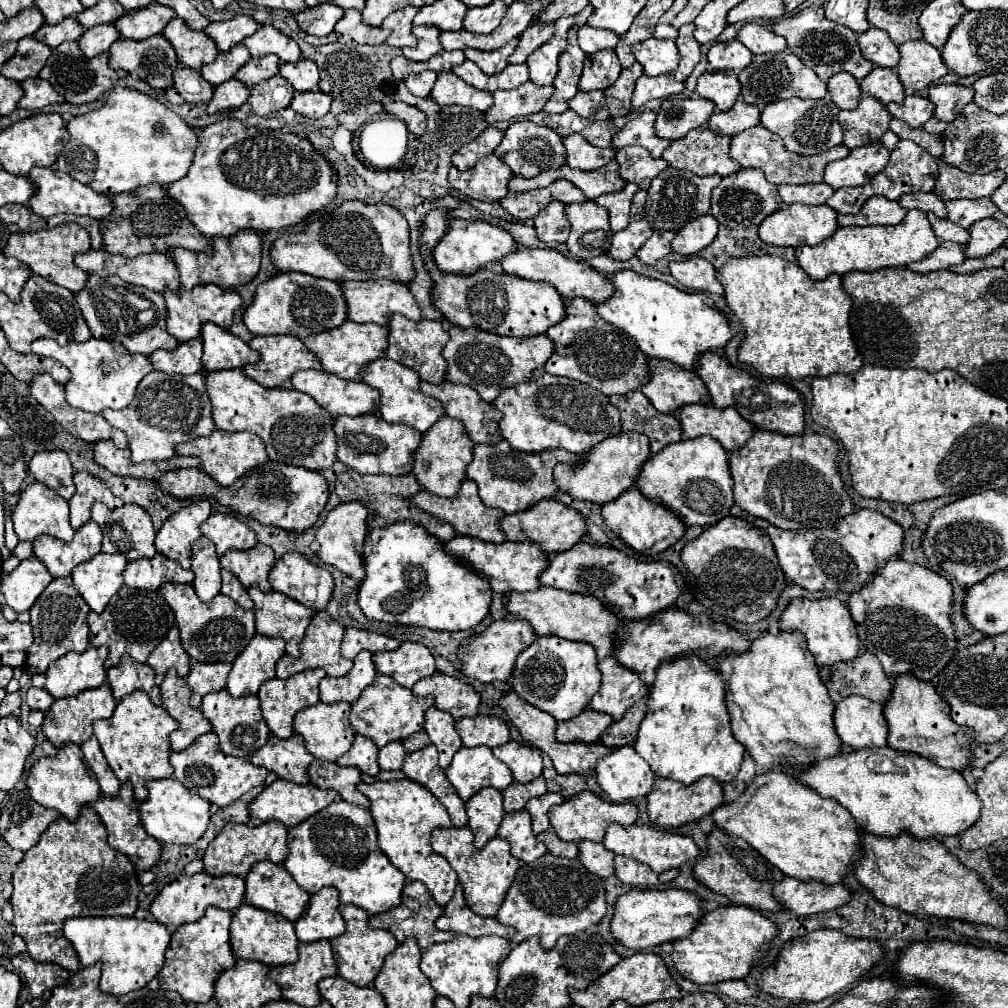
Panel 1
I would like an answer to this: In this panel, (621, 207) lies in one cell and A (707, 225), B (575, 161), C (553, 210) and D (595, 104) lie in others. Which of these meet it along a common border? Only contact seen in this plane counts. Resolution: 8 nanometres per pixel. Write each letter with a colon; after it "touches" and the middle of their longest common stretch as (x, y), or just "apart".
A: apart
B: apart
C: apart
D: apart

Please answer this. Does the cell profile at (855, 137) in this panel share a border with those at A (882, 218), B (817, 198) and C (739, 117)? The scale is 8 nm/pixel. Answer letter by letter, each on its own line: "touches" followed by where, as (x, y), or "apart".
A: apart
B: apart
C: apart

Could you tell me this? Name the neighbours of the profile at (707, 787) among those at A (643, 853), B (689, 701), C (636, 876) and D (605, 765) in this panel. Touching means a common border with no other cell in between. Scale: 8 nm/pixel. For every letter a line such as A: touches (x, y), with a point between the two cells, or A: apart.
A: touches (659, 827)
B: touches (693, 782)
C: apart
D: touches (652, 786)

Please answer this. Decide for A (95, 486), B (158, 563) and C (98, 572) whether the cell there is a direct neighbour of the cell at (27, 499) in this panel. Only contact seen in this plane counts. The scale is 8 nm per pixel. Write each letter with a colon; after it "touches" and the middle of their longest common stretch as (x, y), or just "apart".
A: touches (69, 515)
B: apart
C: apart

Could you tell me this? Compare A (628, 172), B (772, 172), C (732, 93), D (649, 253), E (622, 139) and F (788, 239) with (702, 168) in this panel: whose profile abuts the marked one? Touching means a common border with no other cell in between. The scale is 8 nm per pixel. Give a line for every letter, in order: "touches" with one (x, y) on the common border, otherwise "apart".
A: touches (666, 160)
B: touches (730, 155)
C: apart
D: apart
E: touches (665, 150)
F: apart

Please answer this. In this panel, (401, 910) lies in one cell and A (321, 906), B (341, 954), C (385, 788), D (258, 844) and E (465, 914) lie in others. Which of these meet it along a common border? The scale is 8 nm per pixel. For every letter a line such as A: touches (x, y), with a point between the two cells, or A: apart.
A: apart
B: touches (383, 929)
C: touches (428, 891)
D: apart
E: touches (439, 928)

